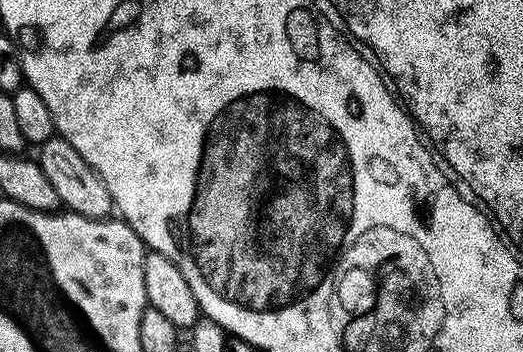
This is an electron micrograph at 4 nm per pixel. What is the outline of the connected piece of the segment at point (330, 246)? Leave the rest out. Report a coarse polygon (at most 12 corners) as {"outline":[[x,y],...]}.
{"outline":[[280,85],[208,117],[184,253],[288,313],[356,225],[348,137]]}

